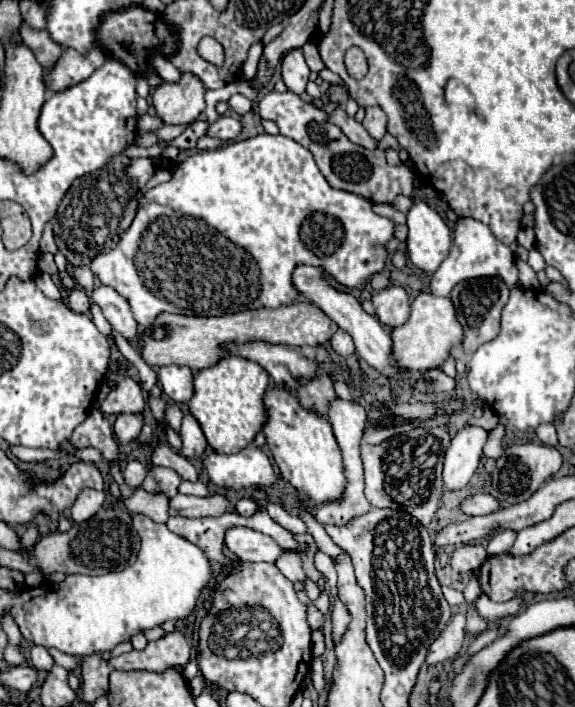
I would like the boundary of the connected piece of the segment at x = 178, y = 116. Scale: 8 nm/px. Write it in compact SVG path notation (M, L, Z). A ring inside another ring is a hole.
M181 74L177 84L165 82L153 92L153 106L163 124L193 124L205 110L203 84L193 74Z

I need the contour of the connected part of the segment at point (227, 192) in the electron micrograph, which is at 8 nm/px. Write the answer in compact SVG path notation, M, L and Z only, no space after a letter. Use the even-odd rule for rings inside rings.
M261 134L255 138L241 140L241 142L229 142L229 146L223 146L217 150L197 152L173 170L173 178L169 182L163 182L163 184L151 188L149 192L145 192L145 198L147 200L139 206L135 220L131 222L129 230L121 236L119 244L111 252L99 254L89 264L93 274L99 276L101 284L113 286L119 294L123 294L129 300L135 320L141 326L151 326L159 312L173 312L173 314L183 314L183 316L223 316L223 314L231 314L231 312L245 312L247 308L277 308L277 306L289 304L297 296L297 290L291 284L291 274L297 264L319 266L319 268L327 270L329 274L333 274L333 278L339 280L339 284L349 286L349 288L359 288L373 274L383 270L385 260L387 260L387 250L383 248L383 244L393 238L393 226L395 226L391 220L377 216L371 210L369 200L365 200L357 194L345 192L345 190L331 188L327 184L325 176L321 174L321 170L317 168L313 154L305 146L301 146L295 140L281 136L281 134L277 134L277 136Z

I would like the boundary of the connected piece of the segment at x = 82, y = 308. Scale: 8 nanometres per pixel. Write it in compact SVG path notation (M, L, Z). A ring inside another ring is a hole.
M83 290L69 292L69 308L79 314L89 314L89 296Z

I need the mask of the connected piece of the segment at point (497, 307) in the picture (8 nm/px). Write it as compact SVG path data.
M479 278L479 280L467 280L461 282L453 288L451 292L451 302L455 306L455 316L463 328L463 340L461 340L461 348L467 354L473 354L481 344L493 340L499 334L499 318L501 318L501 310L509 300L509 290L503 284L503 280L499 278Z

